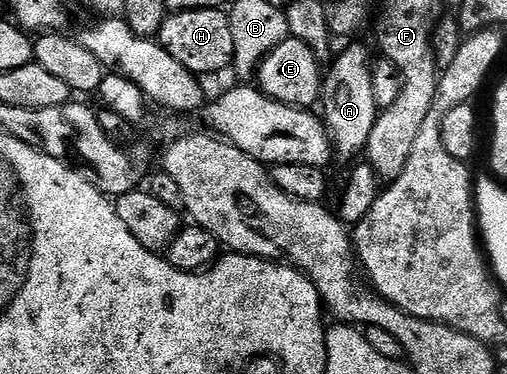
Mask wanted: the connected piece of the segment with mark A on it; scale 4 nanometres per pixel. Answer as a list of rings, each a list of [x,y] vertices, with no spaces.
[[[351,41],[347,44],[348,47],[343,52],[336,54],[334,58],[330,60],[329,65],[326,68],[323,76],[323,94],[321,96],[321,118],[323,124],[327,126],[327,132],[331,137],[331,146],[334,147],[334,154],[340,159],[354,160],[355,154],[362,152],[367,146],[369,141],[369,133],[373,133],[373,125],[377,121],[379,116],[380,107],[377,105],[377,101],[373,97],[373,73],[371,68],[373,66],[373,54],[363,43],[353,43],[357,41]]]

